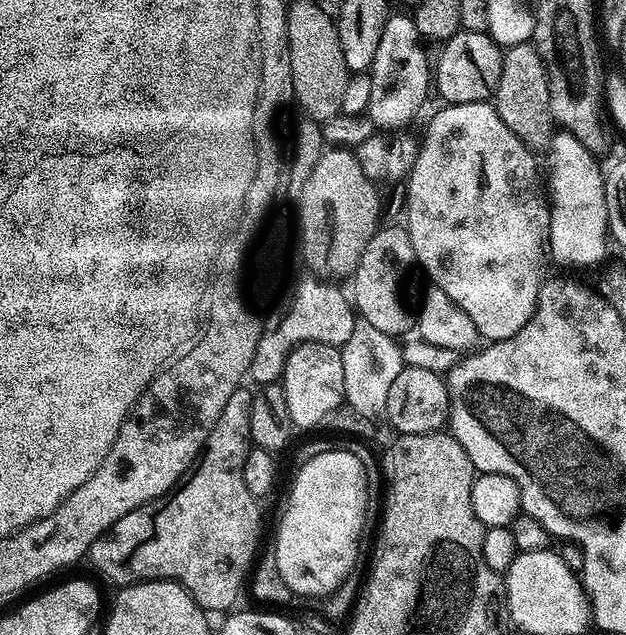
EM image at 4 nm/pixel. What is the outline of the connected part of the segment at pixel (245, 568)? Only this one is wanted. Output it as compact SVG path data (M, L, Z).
M241 388L226 400L222 416L214 420L210 436L206 436L204 449L200 451L192 467L176 481L172 489L152 502L126 512L122 520L114 523L98 540L94 540L90 551L92 566L104 578L117 582L117 587L133 586L136 582L178 582L182 589L197 602L205 612L224 610L228 612L240 598L240 589L245 589L250 571L262 545L260 539L260 505L250 494L243 479L243 464L250 447L250 412L253 391Z

